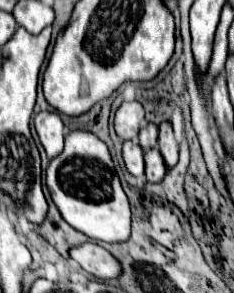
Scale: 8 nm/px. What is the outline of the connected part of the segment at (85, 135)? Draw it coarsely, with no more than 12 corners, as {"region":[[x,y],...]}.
{"region":[[33,124],[45,182],[65,222],[91,240],[125,242],[131,204],[107,144]]}

